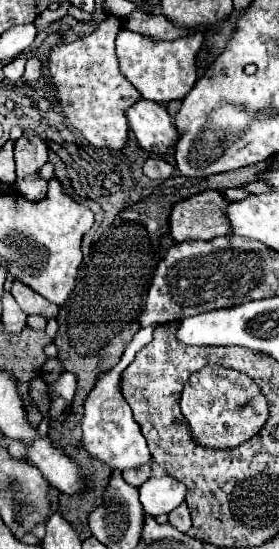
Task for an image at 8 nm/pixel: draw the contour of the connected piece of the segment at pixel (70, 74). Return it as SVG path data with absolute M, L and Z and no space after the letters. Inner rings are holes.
M117 18L105 20L91 36L71 44L59 44L51 50L49 56L49 70L59 92L59 102L71 126L93 146L109 148L115 152L121 150L127 140L125 110L141 98L135 86L131 86L131 82L127 82L127 78L123 78L119 72L119 62L115 56L115 36L119 28L121 22ZM63 60L67 60L71 66L67 62L63 66Z

